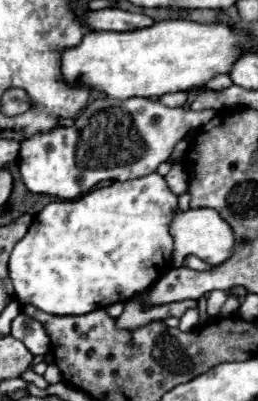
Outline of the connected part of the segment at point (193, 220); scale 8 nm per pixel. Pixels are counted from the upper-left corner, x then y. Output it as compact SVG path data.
M201 207L201 209L173 211L171 223L169 223L169 233L173 237L173 267L181 267L181 263L187 255L197 255L199 259L203 259L209 265L219 265L231 255L231 245L233 245L231 227L227 225L227 221L223 221L219 217L219 213L215 213L215 209Z

